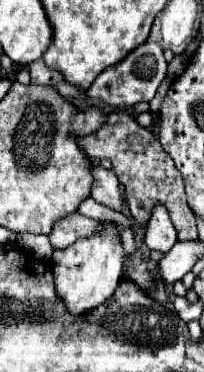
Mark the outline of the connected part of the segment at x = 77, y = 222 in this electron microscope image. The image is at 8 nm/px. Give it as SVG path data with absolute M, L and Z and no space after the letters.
M77 212L73 216L67 216L65 220L61 220L61 224L57 224L57 228L53 228L53 232L49 234L49 242L55 250L59 250L59 248L71 246L79 238L89 238L99 232L103 232L101 222L91 220Z

